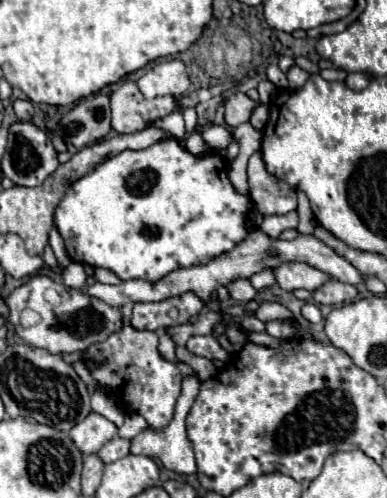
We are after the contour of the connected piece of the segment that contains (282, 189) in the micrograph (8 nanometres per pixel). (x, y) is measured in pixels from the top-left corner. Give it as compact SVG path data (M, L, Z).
M254 153L248 165L248 183L250 195L256 205L256 211L262 215L284 215L296 211L296 191L266 171L262 153Z

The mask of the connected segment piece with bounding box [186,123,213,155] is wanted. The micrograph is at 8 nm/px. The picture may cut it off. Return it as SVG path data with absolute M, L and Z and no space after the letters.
M208 123L202 127L196 127L191 133L188 139L186 139L186 149L190 151L190 153L194 153L194 155L201 155L204 153L204 149L206 149L206 145L204 145L204 140L198 133L201 131L210 128L213 124Z

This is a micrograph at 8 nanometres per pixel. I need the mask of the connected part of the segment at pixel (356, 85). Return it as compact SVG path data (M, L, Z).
M348 73L344 79L344 85L348 85L348 89L364 89L370 83L370 77L364 73Z

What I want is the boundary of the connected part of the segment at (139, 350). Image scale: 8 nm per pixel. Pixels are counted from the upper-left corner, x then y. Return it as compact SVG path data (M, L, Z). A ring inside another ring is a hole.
M124 317L122 331L110 335L104 343L92 345L84 353L84 357L96 363L96 369L90 373L100 387L110 389L126 409L142 413L152 429L164 429L174 415L182 375L174 363L164 361L160 357L156 345L158 345L156 333L138 331L130 325L130 319Z

